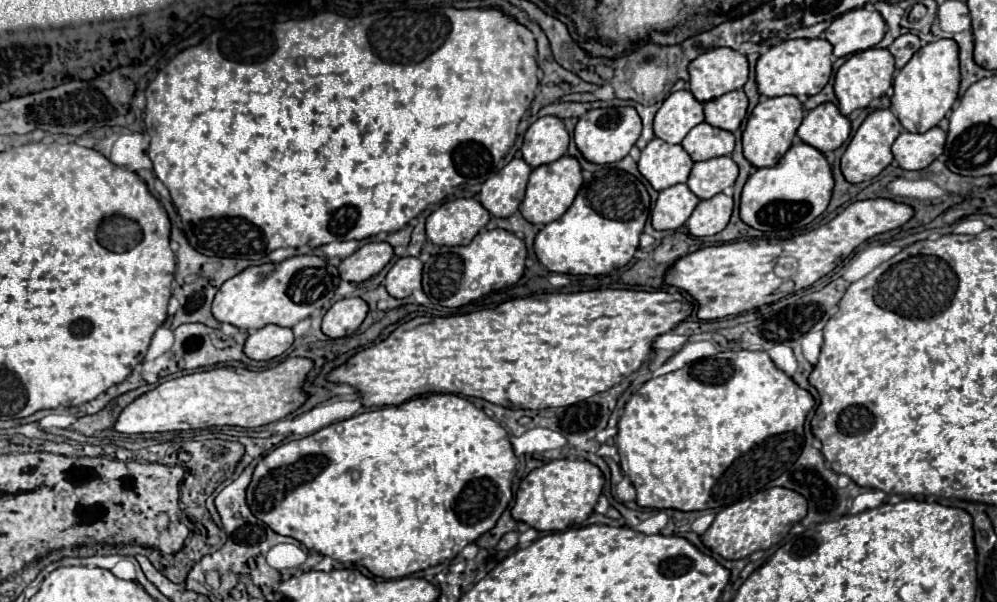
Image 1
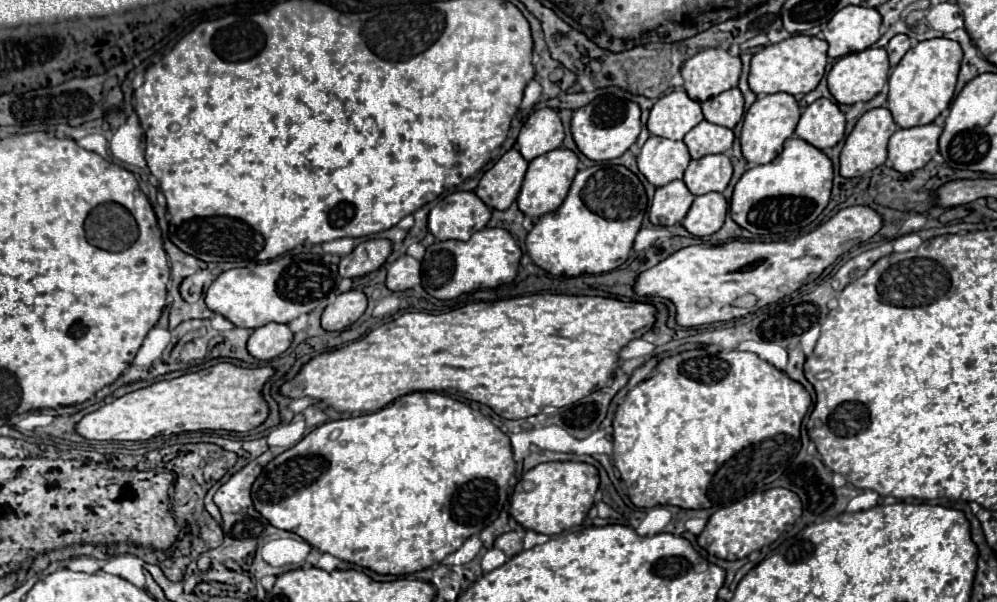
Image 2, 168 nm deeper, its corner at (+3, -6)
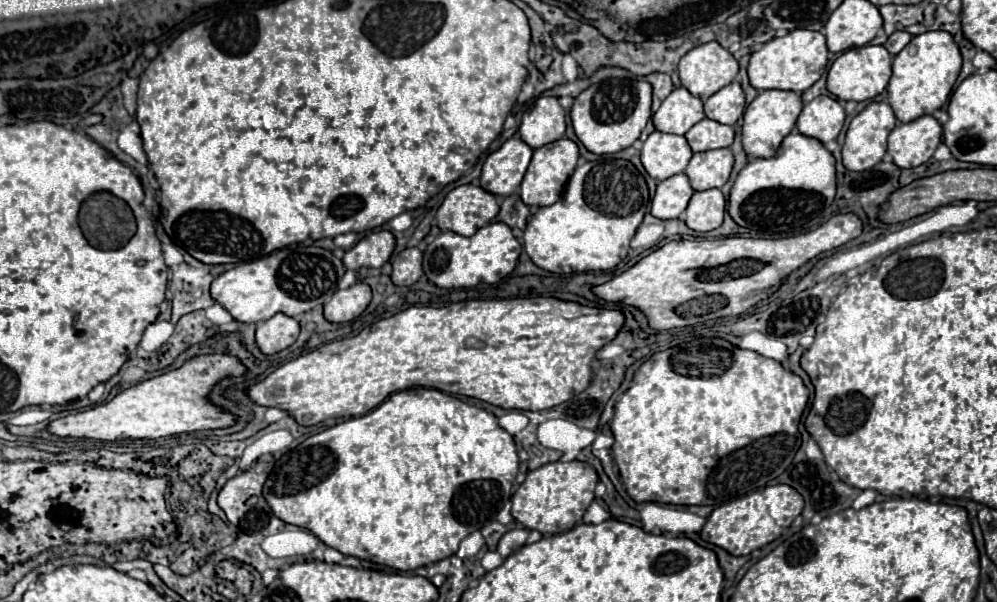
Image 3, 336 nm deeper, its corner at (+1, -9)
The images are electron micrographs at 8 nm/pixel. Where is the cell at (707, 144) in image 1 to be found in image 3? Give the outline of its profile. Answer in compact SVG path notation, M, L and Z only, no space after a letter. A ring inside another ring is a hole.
M702 119L686 133L686 139L688 139L692 151L722 149L722 147L732 145L734 127L718 123L718 121L712 121L712 119Z

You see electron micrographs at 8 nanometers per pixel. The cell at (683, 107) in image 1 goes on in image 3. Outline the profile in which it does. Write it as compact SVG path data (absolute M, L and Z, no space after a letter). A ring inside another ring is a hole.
M676 87L654 113L652 121L658 131L684 135L696 121L704 119L704 107L698 97L694 97L688 89Z

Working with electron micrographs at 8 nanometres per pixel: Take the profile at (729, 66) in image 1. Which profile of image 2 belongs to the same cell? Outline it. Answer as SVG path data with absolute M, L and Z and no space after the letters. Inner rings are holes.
M706 48L688 58L682 66L684 88L688 96L698 102L736 88L740 72L740 58L728 54L724 48Z

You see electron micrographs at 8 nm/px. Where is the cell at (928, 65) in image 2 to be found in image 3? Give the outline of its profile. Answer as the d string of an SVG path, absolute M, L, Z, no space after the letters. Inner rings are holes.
M926 31L914 35L912 41L894 57L892 61L892 77L888 83L888 103L894 109L898 121L908 123L916 117L930 115L940 109L956 83L956 77L962 67L962 55L952 35L946 31Z

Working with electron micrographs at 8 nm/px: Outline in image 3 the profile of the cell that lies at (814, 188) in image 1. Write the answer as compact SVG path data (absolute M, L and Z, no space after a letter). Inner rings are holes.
M792 131L774 157L752 159L736 177L730 199L730 217L760 237L792 237L820 225L822 213L836 195L836 169L832 153L814 137Z

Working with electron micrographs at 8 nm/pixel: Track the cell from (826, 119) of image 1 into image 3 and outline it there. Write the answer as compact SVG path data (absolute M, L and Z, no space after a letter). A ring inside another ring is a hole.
M820 95L804 105L796 127L808 137L828 143L838 137L840 129L844 127L844 119L846 113L840 101L828 95Z

